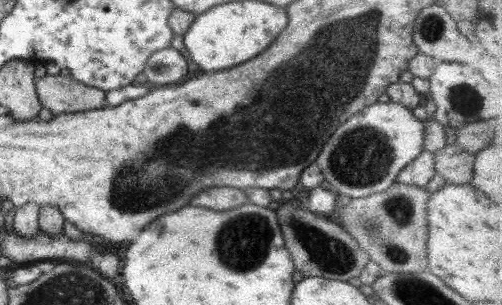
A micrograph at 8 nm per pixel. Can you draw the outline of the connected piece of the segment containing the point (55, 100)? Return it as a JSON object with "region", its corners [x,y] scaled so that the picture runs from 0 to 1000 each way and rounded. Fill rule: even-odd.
{"region":[[[92,246],[88,256],[72,266],[70,295],[82,331],[84,354],[98,361],[106,380],[133,370],[169,367],[175,361],[213,354],[211,305],[201,292],[161,275],[141,249]]]}

